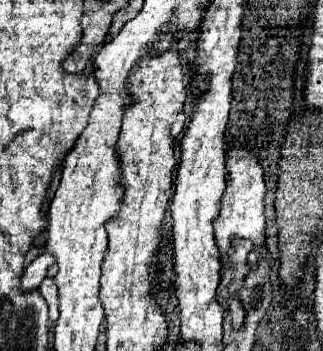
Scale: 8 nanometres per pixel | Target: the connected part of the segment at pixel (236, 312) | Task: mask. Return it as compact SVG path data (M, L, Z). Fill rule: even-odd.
M229 298L229 316L231 316L233 328L241 328L241 324L245 320L245 310L235 298Z

